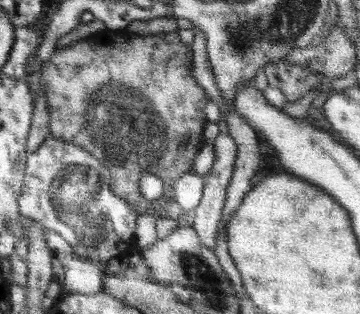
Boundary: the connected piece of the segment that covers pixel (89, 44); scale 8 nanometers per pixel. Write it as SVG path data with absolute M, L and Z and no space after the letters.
M104 29L90 36L87 36L81 42L77 42L70 48L55 51L54 54L41 65L38 74L35 75L36 89L41 87L41 92L44 92L47 99L47 109L49 109L49 130L53 137L75 144L75 146L84 148L95 157L95 159L103 164L108 169L111 169L111 189L113 194L120 195L128 201L129 206L135 207L139 211L139 216L154 213L159 216L157 210L167 204L167 202L146 201L141 196L141 186L138 182L141 180L141 174L156 174L163 182L164 193L160 198L173 199L173 182L185 173L193 172L195 156L200 152L201 147L205 144L203 140L203 129L205 128L207 117L205 117L205 104L207 104L206 91L197 83L195 77L191 76L193 70L193 52L192 48L181 42L179 32L158 33L139 37L133 35L126 30L111 31Z

